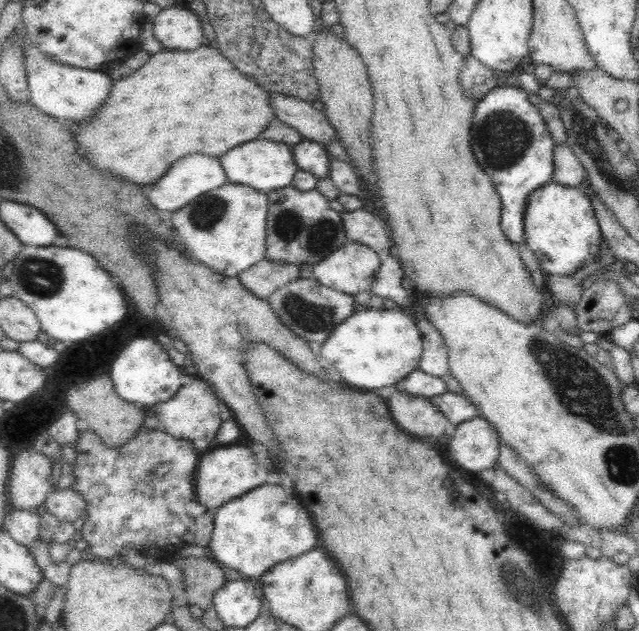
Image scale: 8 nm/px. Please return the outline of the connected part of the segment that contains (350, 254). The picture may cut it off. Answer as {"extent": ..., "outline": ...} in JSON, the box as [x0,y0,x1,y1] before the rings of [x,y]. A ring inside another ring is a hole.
{"extent":[313,240,381,296],"outline":[[[347,240],[343,247],[313,265],[313,275],[323,287],[354,296],[370,290],[381,263],[369,246]]]}

